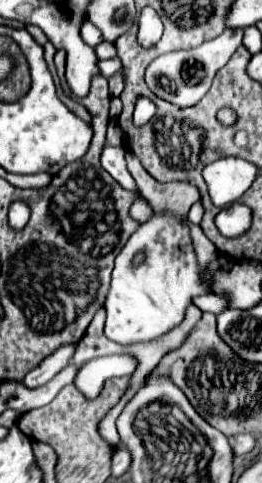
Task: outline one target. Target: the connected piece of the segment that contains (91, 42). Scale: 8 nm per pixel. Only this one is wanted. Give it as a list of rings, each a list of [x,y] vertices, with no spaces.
[[[84,22],[84,24],[82,24],[82,38],[84,38],[84,42],[86,42],[88,46],[92,46],[92,48],[96,48],[98,44],[104,42],[102,32],[100,32],[92,22]]]

